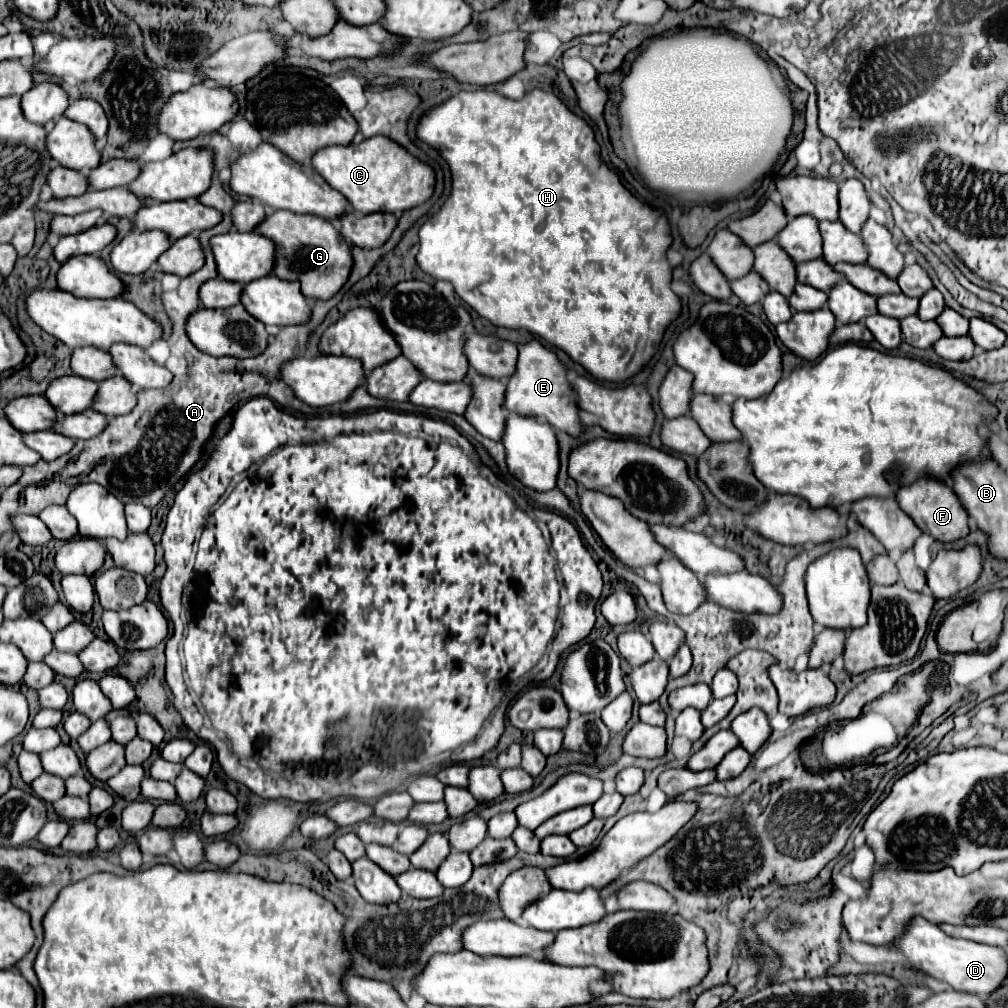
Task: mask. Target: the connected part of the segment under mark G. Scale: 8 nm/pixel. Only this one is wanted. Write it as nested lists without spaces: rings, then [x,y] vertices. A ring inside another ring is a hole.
[[[268,210],[268,216],[258,224],[258,230],[276,244],[276,264],[272,274],[288,282],[300,282],[306,298],[328,300],[346,284],[354,264],[352,246],[340,236],[332,222],[310,214]]]

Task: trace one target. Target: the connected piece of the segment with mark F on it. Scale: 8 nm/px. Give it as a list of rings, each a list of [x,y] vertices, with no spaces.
[[[918,480],[916,484],[902,488],[900,494],[896,494],[900,508],[916,522],[916,526],[924,532],[930,534],[934,540],[940,542],[954,542],[960,538],[966,538],[970,534],[970,526],[968,526],[968,512],[964,510],[964,506],[960,504],[958,496],[954,494],[954,490],[944,484],[944,482],[936,482],[936,480]]]

